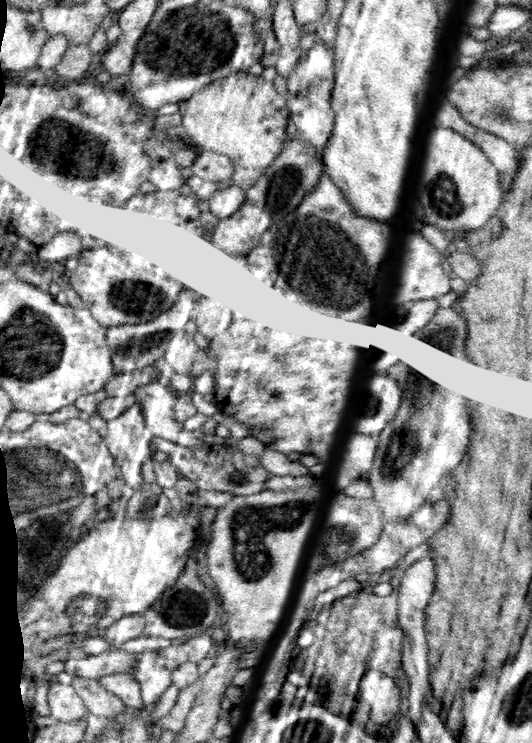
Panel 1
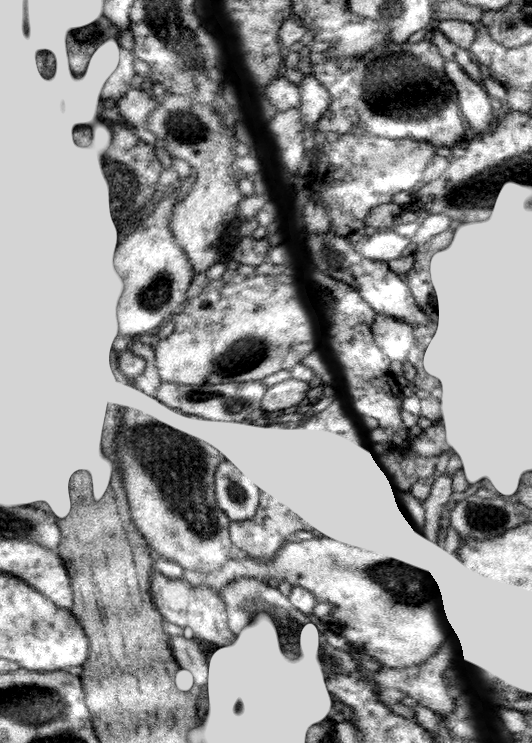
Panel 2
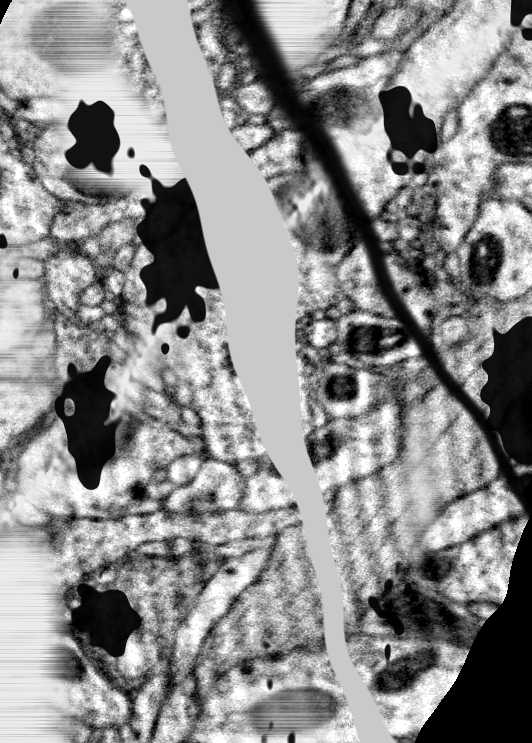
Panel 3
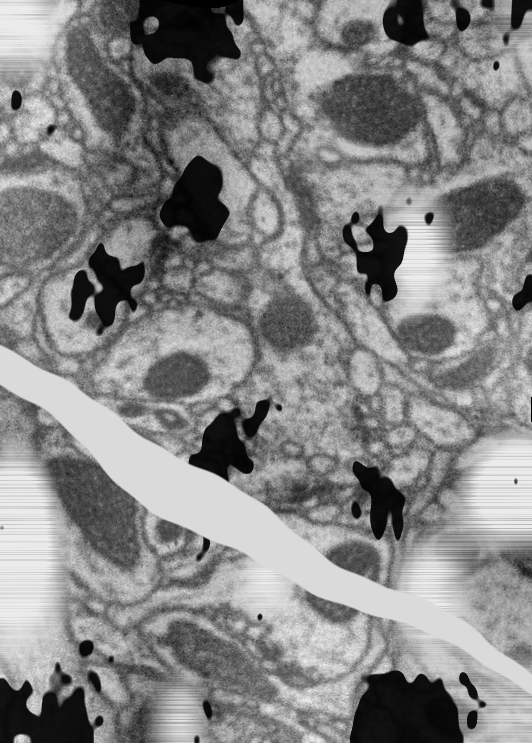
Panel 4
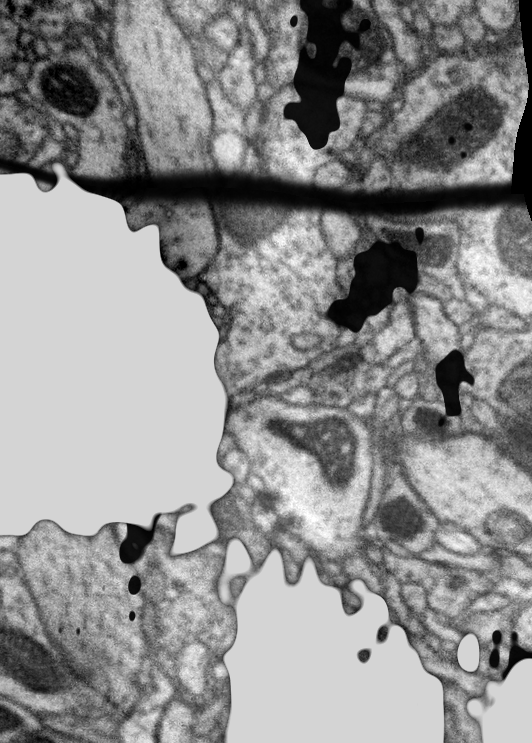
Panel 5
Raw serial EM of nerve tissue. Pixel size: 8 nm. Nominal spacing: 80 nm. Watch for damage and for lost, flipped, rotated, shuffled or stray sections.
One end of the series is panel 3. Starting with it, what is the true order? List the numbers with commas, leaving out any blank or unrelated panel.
3, 1, 5, 2, 4

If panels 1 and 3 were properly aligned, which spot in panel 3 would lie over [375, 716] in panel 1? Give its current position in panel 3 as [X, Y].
[124, 674]

